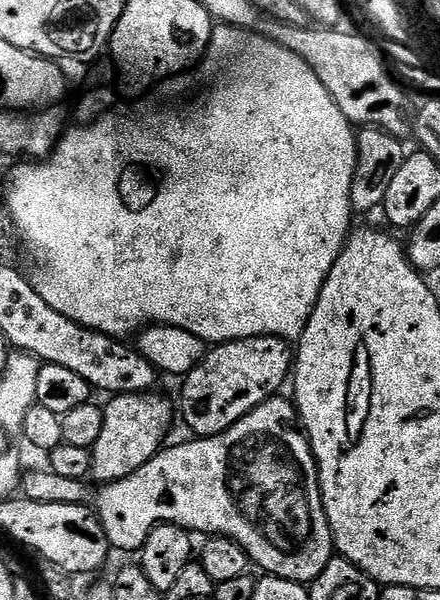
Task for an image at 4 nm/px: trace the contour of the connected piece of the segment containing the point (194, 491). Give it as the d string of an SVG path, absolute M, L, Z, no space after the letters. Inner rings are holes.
M283 396L270 398L257 408L249 411L244 418L237 420L237 424L233 424L225 432L215 434L211 438L196 437L191 441L195 442L183 442L180 446L169 447L170 445L168 445L166 448L160 449L159 453L153 455L141 468L137 468L137 472L125 476L120 482L108 482L98 487L99 495L95 498L93 510L99 522L103 525L108 543L114 549L116 546L119 550L139 552L142 551L145 540L155 530L156 526L182 526L184 530L194 532L196 535L198 535L197 533L207 534L203 536L218 536L233 540L247 553L248 559L254 565L256 562L263 569L264 575L304 584L310 584L315 581L317 576L321 576L321 572L325 572L325 564L329 564L329 560L336 553L335 538L331 534L331 525L327 519L327 514L323 511L323 493L319 487L319 466L315 463L315 457L311 451L311 442L301 429L299 411L296 410L294 401L287 399L286 402Z

